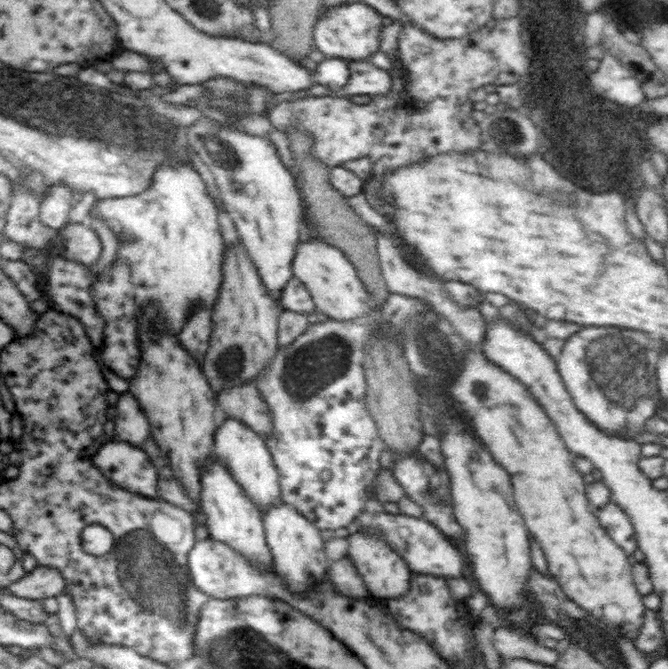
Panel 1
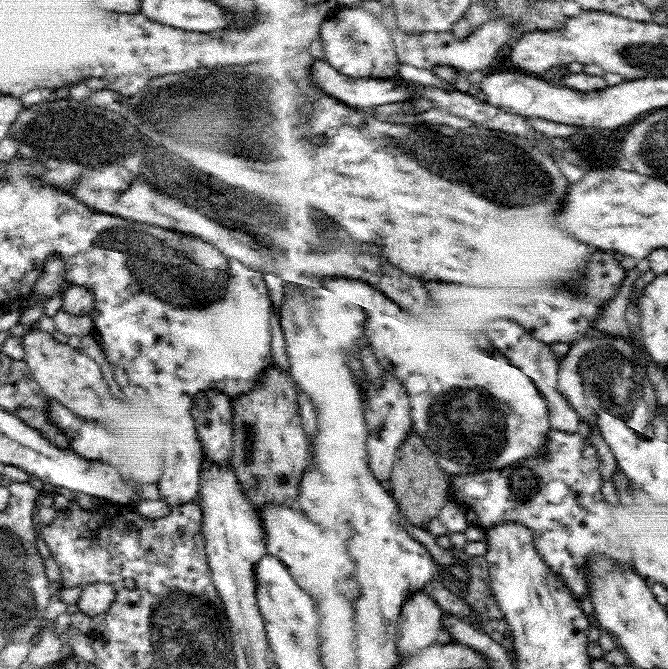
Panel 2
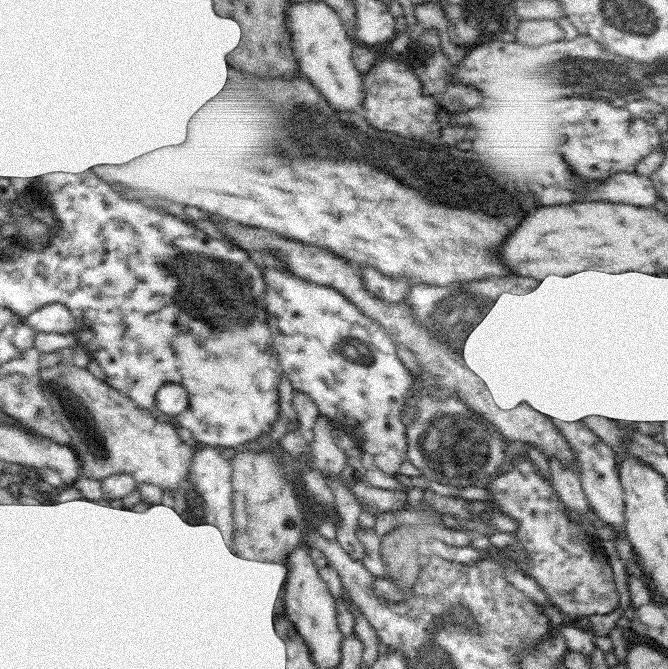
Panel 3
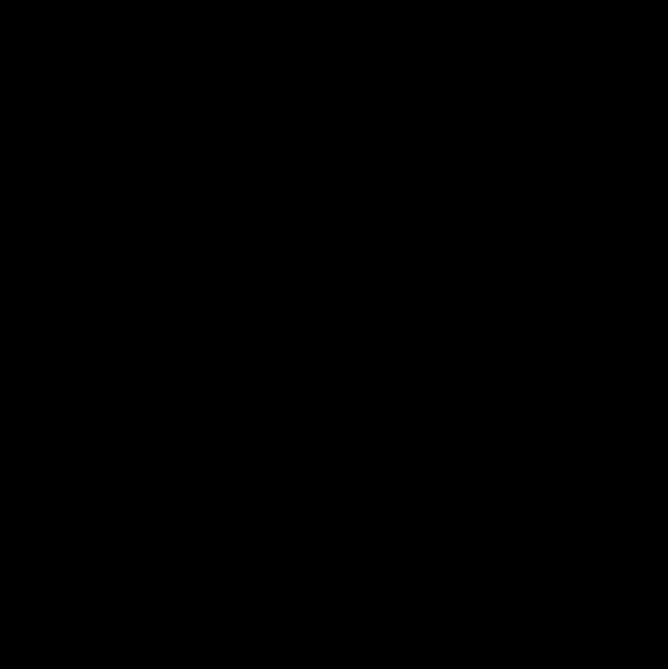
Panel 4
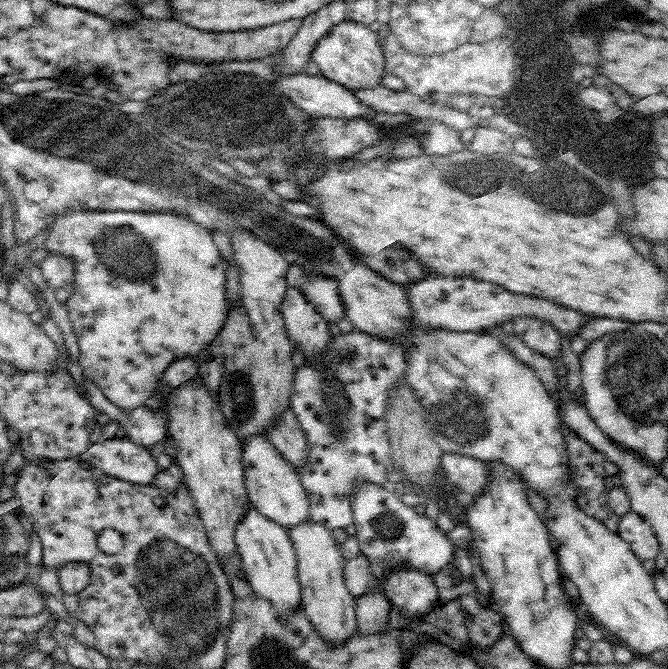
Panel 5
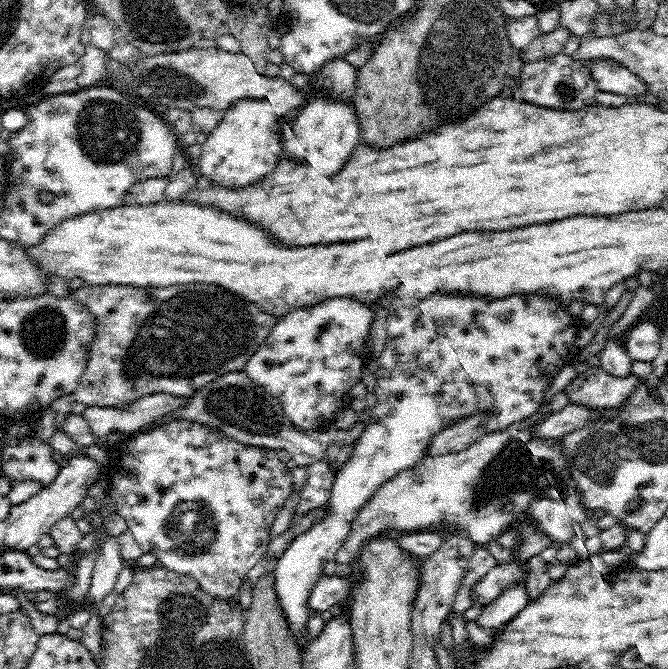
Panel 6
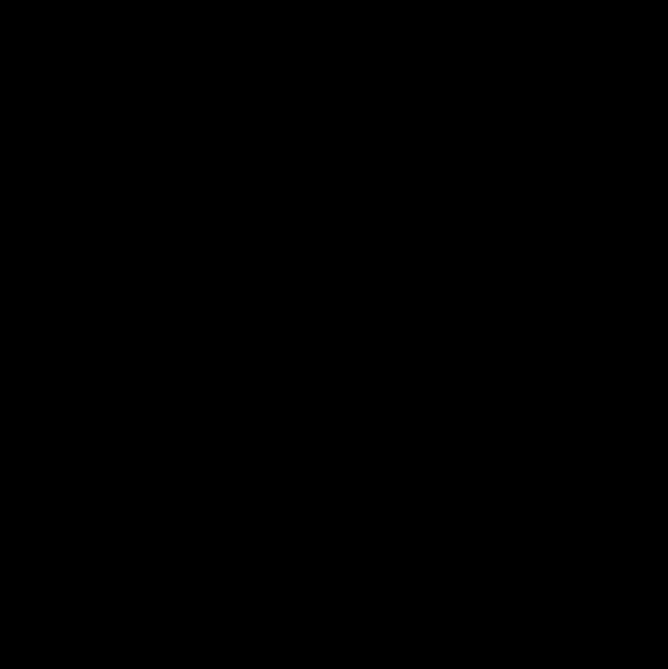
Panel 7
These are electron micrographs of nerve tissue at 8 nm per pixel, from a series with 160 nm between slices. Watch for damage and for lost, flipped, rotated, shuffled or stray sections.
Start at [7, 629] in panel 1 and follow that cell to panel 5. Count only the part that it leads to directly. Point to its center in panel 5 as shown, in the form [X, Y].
[79, 657]

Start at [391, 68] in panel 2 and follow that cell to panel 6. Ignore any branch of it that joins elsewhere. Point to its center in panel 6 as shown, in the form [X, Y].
[244, 148]

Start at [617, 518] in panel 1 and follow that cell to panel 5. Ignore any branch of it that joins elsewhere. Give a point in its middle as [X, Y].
[639, 537]

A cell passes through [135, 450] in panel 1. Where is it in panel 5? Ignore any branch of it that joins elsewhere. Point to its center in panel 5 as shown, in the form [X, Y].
[121, 459]

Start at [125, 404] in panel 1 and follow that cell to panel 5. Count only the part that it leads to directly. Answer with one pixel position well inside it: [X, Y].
[144, 427]

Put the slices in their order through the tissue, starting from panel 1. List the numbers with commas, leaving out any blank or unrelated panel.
1, 5, 2, 3, 6

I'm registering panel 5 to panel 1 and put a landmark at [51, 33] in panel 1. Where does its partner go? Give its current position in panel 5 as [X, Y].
[38, 41]

